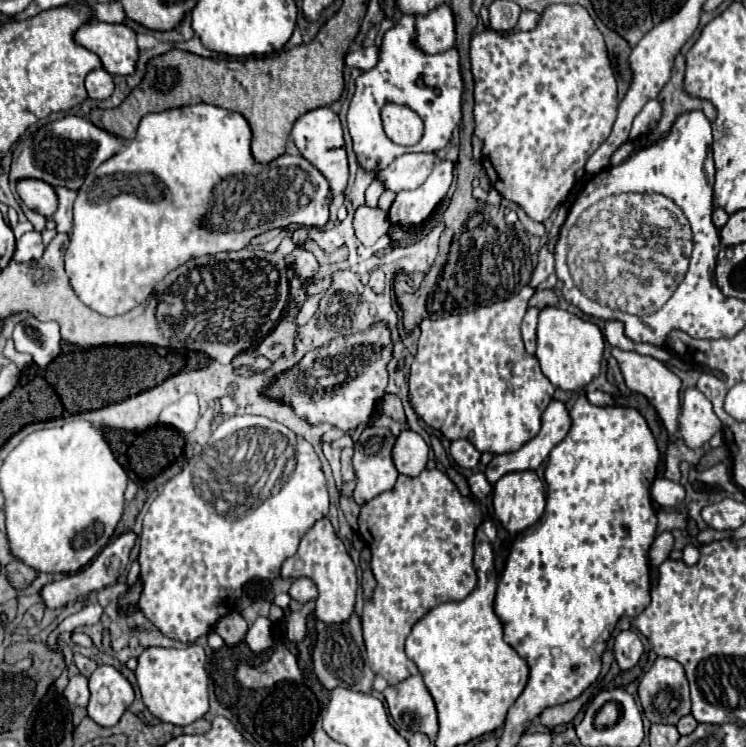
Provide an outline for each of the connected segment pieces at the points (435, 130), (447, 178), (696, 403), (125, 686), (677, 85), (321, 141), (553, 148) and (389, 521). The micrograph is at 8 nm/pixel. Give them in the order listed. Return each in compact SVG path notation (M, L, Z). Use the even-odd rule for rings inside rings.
M404 14L392 30L386 32L378 64L362 72L356 80L356 92L350 100L348 110L348 130L354 144L354 154L358 166L364 172L380 172L394 158L416 152L416 150L444 150L448 146L454 128L462 120L462 92L464 82L460 74L460 60L456 48L450 48L444 54L424 54L414 44L414 16ZM386 104L400 104L412 108L424 122L424 134L416 146L398 146L394 144L382 126L382 108Z
M442 160L434 166L432 174L420 188L412 192L400 192L388 214L390 222L400 226L422 224L438 206L438 202L446 196L452 184L452 168L454 164L450 160Z
M696 388L684 390L682 412L678 420L678 432L684 444L692 450L706 446L708 440L718 430L720 430L720 420L714 414L712 404L706 400L706 396Z
M98 666L90 676L88 716L100 726L114 726L134 700L130 682L114 666Z
M678 56L676 62L674 62L672 78L670 78L670 82L664 86L664 90L658 96L658 100L664 106L664 112L662 112L662 118L658 122L658 128L648 134L648 142L650 144L656 142L656 140L660 140L660 136L664 136L668 132L668 128L672 126L672 120L680 112L686 112L686 110L702 110L706 114L706 118L711 123L714 122L716 110L712 106L712 103L700 98L692 98L690 94L684 92L684 68L686 68L684 56Z
M328 106L306 112L304 116L300 116L296 120L294 130L292 130L292 140L294 140L296 148L300 150L300 154L328 180L330 198L340 196L348 182L348 160L346 160L342 124L340 124L338 114L332 112L332 108L328 108Z
M554 4L544 10L540 24L530 32L494 34L494 30L484 30L474 34L470 42L470 60L476 84L474 134L484 142L484 170L502 198L522 206L532 220L546 222L566 200L576 182L576 172L584 168L586 160L612 132L618 100L616 76L608 60L606 42L582 6Z
M424 470L418 478L398 476L392 490L362 506L358 526L372 552L370 568L376 578L374 596L366 602L362 614L362 634L374 674L384 676L388 684L398 684L418 672L404 652L404 640L412 626L434 606L462 600L474 590L472 542L478 524L486 516L486 508L462 496L440 470Z

